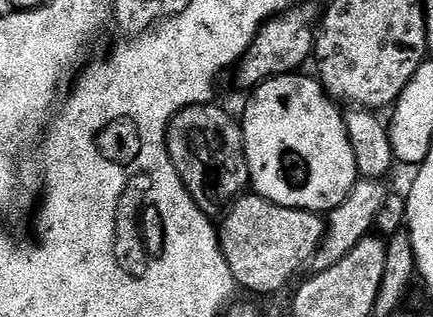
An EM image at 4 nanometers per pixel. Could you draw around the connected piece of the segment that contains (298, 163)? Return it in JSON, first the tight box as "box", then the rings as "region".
{"box":[241,72,360,215],"region":[[[303,72],[282,74],[262,82],[250,91],[248,98],[251,99],[243,110],[243,118],[241,117],[243,147],[251,177],[249,186],[255,194],[275,205],[310,210],[322,215],[337,209],[350,196],[355,183],[360,181],[360,176],[340,107],[327,97],[318,77],[306,78],[305,75]]]}

